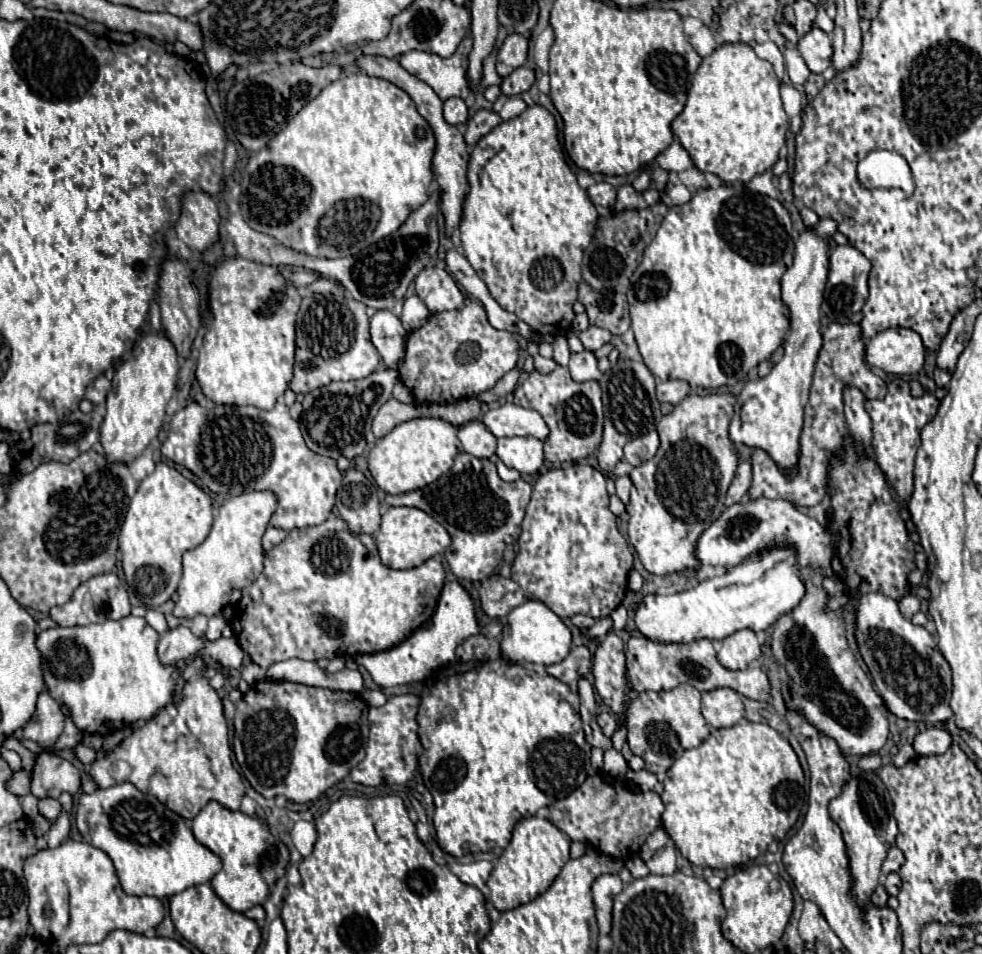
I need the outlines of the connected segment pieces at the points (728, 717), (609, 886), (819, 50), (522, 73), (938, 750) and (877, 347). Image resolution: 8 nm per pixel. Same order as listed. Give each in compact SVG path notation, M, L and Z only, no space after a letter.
M714 689L702 693L702 715L714 729L732 727L744 717L742 697L732 689Z
M600 875L594 885L594 905L596 905L596 919L600 933L608 935L612 929L612 901L622 891L622 881L618 875Z
M814 27L808 35L804 35L800 39L798 49L800 49L800 53L802 53L806 65L812 73L822 73L832 63L832 59L830 59L830 55L832 55L830 37L818 27Z
M524 65L524 67L518 67L514 73L510 73L504 81L502 81L502 93L504 95L520 95L524 91L528 91L536 81L536 75L534 75L534 69Z
M926 727L914 737L912 745L916 755L922 755L922 757L942 755L952 745L952 737L942 727Z
M896 327L878 333L866 343L866 361L894 375L916 375L924 367L926 349L916 331Z

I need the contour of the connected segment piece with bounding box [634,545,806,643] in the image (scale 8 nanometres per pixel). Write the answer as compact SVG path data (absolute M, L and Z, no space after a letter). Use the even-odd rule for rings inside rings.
M772 545L730 571L702 581L690 591L674 595L646 595L636 607L636 627L642 635L660 643L690 643L702 637L726 639L740 629L766 631L778 617L790 613L804 597L804 581L798 575L796 551Z

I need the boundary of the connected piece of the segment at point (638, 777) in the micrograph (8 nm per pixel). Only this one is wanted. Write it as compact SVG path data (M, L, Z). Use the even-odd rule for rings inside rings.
M642 769L642 771L632 771L629 770L625 779L627 781L632 781L634 785L638 785L642 791L656 791L656 793L662 793L662 783L660 783L660 779L654 775L654 773L650 773L650 771L646 771L646 769Z

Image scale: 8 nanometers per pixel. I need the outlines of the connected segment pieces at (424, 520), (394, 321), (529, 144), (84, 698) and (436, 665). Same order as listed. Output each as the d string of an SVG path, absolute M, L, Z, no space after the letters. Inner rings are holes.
M390 507L382 515L382 525L376 535L376 545L380 551L380 559L390 569L412 569L420 567L426 559L440 555L450 545L448 531L422 509L416 507Z
M386 309L374 313L370 319L370 335L386 367L398 369L398 361L404 357L406 335L408 335L400 319Z
M532 105L524 113L520 113L518 117L514 117L510 121L502 121L498 127L494 127L488 135L484 135L476 143L476 147L474 147L468 163L470 163L468 165L470 167L468 169L468 187L470 187L470 191L468 191L466 199L464 199L462 221L460 221L460 227L458 227L460 229L460 241L462 241L464 257L474 267L474 271L478 273L478 277L486 283L490 295L496 299L496 303L502 309L518 315L536 333L548 333L548 335L554 335L554 337L556 335L566 335L570 331L570 325L572 325L572 319L574 319L572 305L578 299L578 283L582 281L581 264L584 251L591 243L594 231L596 231L596 225L598 225L598 211L590 203L586 191L576 183L576 175L572 173L572 169L568 167L568 163L564 159L564 153L562 153L562 147L560 147L560 141L558 141L558 129L556 129L554 115L548 109L540 107L540 105Z
M122 617L118 621L102 621L86 627L54 627L38 633L36 645L44 655L44 681L48 693L66 703L72 711L72 721L82 733L108 735L116 729L128 727L140 719L152 719L168 703L176 689L178 669L174 665L164 665L158 659L156 645L160 635L146 623L144 617Z
M446 583L440 593L440 599L438 599L436 613L432 617L432 627L414 631L414 635L410 635L400 645L396 645L388 651L380 651L380 653L372 653L372 655L356 655L354 661L358 665L366 667L368 673L372 675L374 683L380 687L394 687L394 685L404 685L404 683L412 683L412 681L422 681L422 679L430 677L434 671L454 663L456 647L466 637L472 637L478 633L480 633L480 627L478 627L478 621L474 615L474 603L472 603L470 595L464 591L462 585Z

